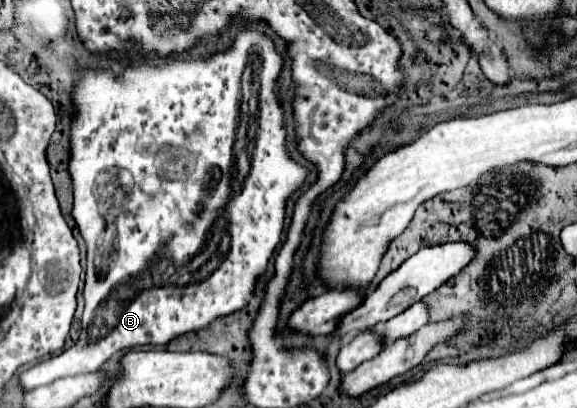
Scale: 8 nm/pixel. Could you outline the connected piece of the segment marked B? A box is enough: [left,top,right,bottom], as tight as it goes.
[19,26,305,392]

